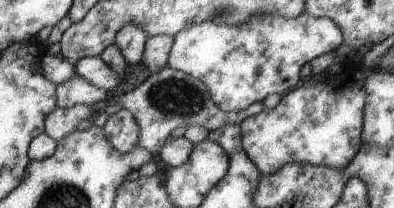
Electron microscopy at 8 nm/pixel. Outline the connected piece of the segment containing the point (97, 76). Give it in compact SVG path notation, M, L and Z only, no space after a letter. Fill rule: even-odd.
M100 56L83 57L76 60L75 64L77 65L78 77L85 79L100 89L110 91L122 81L122 78L115 71L112 71Z

